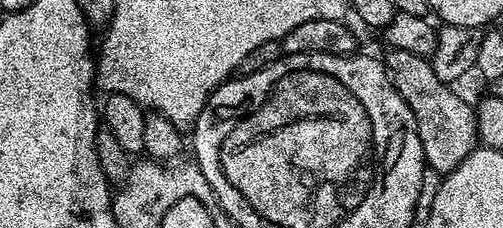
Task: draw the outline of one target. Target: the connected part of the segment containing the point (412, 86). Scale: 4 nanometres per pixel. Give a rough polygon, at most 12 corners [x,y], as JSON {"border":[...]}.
{"border":[[389,49],[425,164],[451,172],[478,148],[477,110],[428,57]]}

